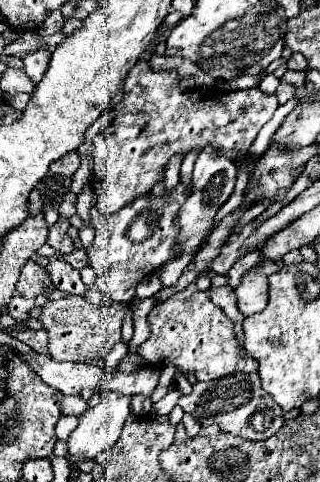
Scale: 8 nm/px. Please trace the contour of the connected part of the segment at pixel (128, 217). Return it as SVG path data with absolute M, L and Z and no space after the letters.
M178 186L172 194L164 194L162 198L154 198L146 194L144 198L136 198L132 206L126 206L118 214L104 216L96 208L90 210L90 220L94 222L96 236L90 244L88 262L94 268L96 280L92 286L86 288L82 294L94 306L104 306L104 302L124 302L130 304L136 298L136 286L144 276L154 274L164 262L172 258L172 250L178 248L176 244L176 224L174 218L190 194L190 186Z

